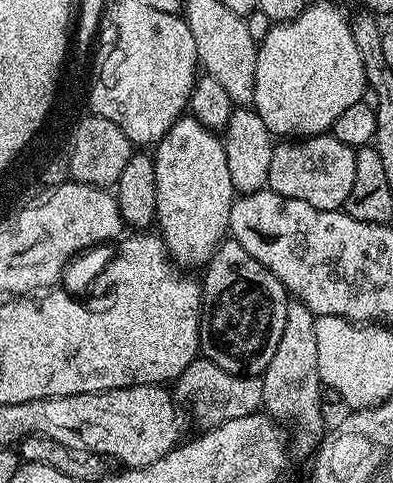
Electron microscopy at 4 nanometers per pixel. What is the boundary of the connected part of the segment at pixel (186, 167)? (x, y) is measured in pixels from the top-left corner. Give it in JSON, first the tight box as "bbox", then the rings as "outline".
{"bbox":[152,114,236,269],"outline":[[[183,114],[152,155],[156,170],[156,224],[162,227],[160,235],[166,251],[179,269],[201,269],[209,265],[218,245],[227,239],[230,211],[236,199],[223,137],[205,128],[195,116]]]}

